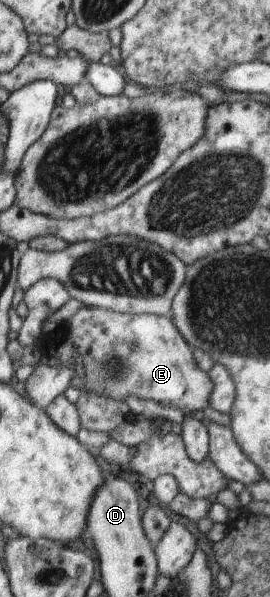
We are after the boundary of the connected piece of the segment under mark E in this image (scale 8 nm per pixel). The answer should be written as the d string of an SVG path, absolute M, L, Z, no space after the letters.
M104 308L81 309L65 322L72 335L74 350L85 359L86 376L82 378L85 390L117 400L127 395L154 399L163 406L177 407L184 414L203 411L209 406L213 381L209 372L198 367L194 351L182 337L171 317L156 314L119 314Z

